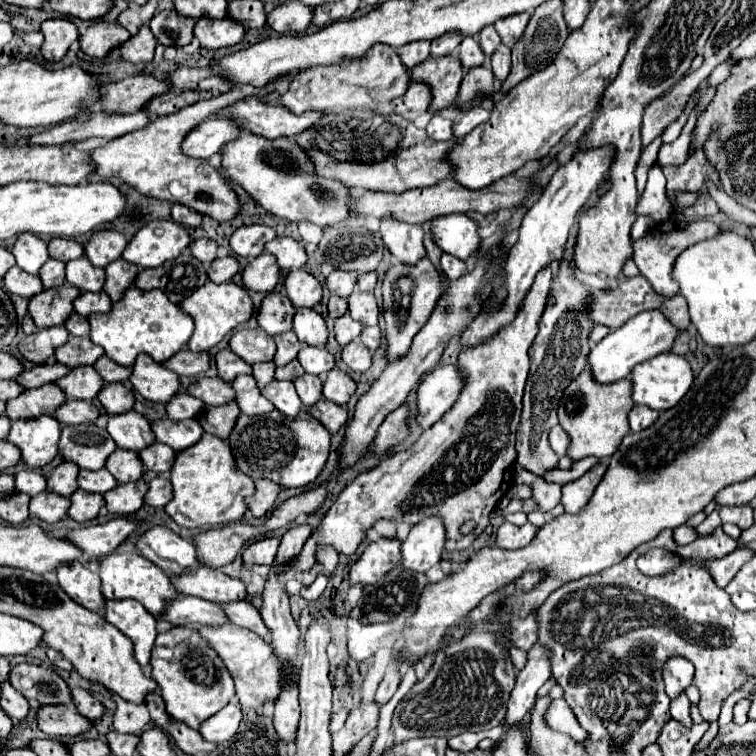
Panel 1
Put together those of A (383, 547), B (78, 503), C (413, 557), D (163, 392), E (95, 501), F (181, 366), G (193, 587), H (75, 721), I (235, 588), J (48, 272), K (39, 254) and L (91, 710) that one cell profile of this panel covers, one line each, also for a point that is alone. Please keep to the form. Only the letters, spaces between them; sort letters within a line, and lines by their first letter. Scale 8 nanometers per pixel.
A
B E
C
D
F
G I
H
J
K
L

